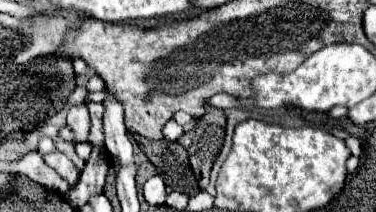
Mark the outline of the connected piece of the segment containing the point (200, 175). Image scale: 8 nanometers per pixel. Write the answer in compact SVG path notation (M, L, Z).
M207 106L207 112L199 118L199 124L177 140L189 152L191 170L201 190L205 190L209 184L209 172L221 150L223 138L225 138L225 114L223 110Z

